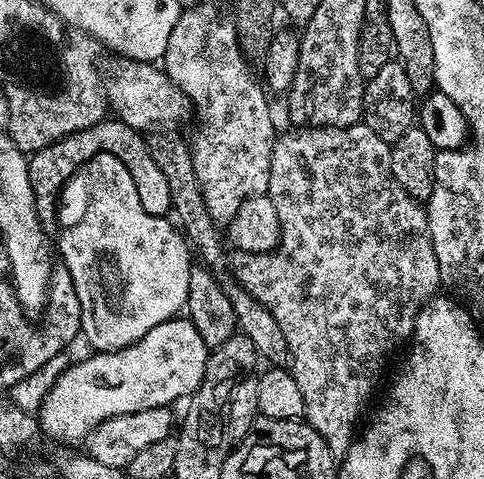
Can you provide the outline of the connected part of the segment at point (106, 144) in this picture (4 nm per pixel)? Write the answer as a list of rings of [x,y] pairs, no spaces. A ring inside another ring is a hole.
[[[107,118],[99,124],[52,141],[50,145],[33,153],[29,157],[28,178],[32,178],[32,194],[36,198],[36,214],[40,222],[47,226],[53,226],[57,222],[58,199],[61,198],[62,187],[69,182],[70,175],[81,164],[89,165],[94,157],[105,152],[120,158],[120,162],[128,166],[128,174],[132,174],[132,182],[136,182],[144,210],[148,210],[148,214],[166,216],[171,211],[172,190],[168,190],[168,178],[164,178],[164,170],[156,166],[156,158],[152,158],[150,153],[151,145],[146,144],[145,138],[147,139],[139,129],[128,126],[123,120]]]

